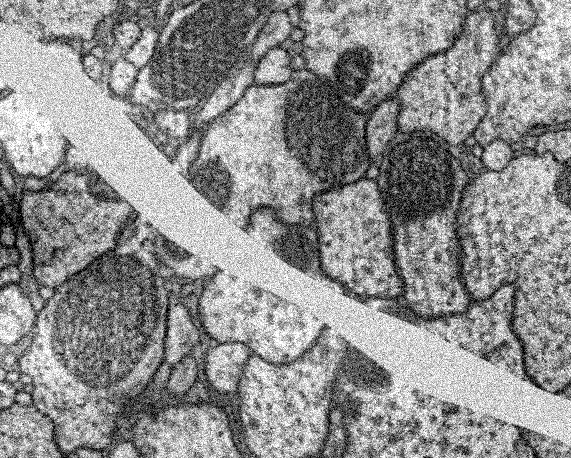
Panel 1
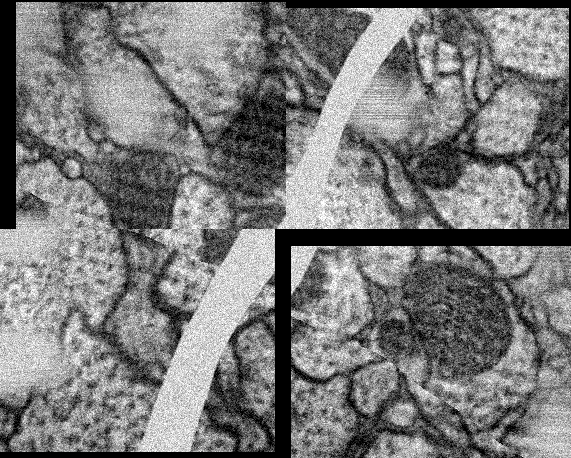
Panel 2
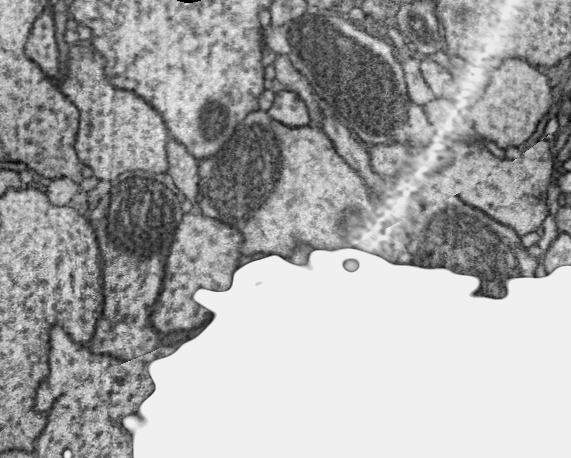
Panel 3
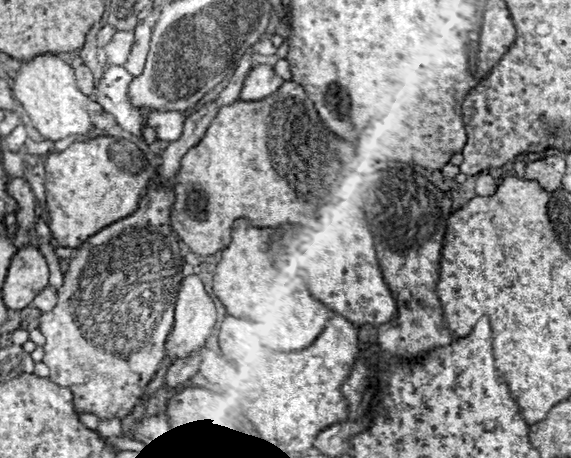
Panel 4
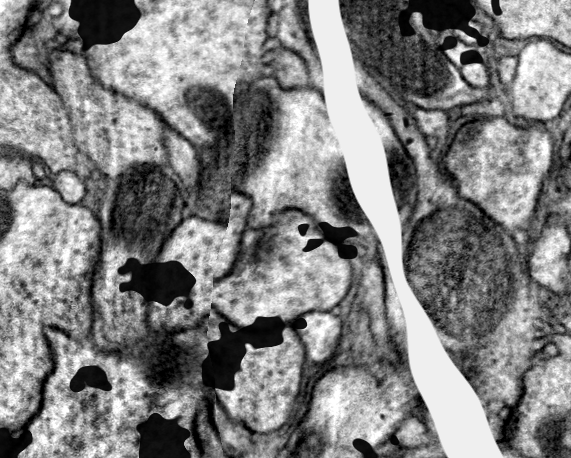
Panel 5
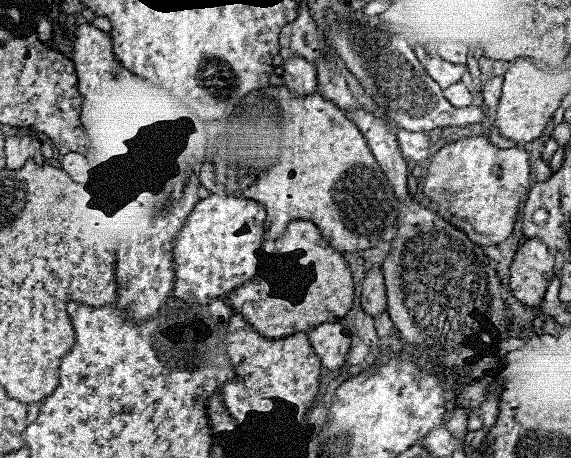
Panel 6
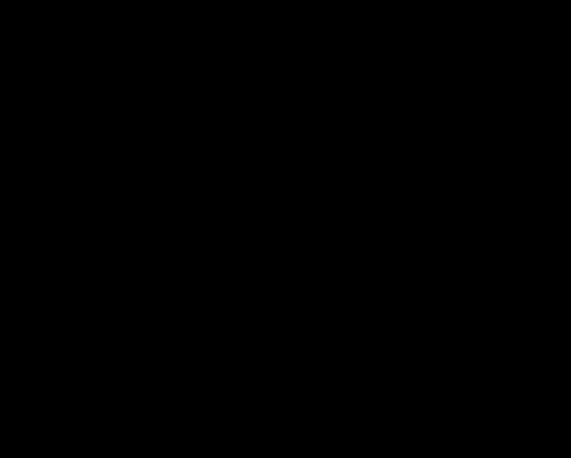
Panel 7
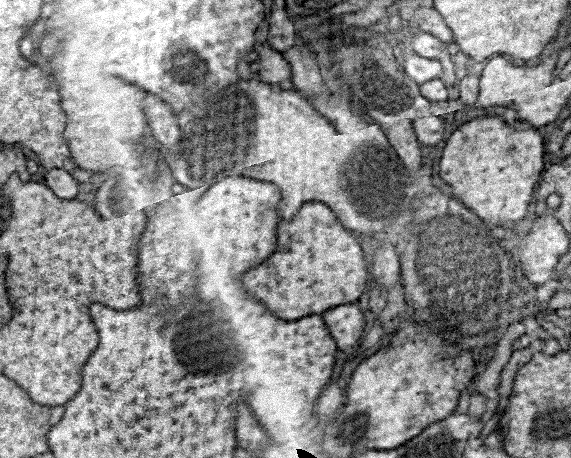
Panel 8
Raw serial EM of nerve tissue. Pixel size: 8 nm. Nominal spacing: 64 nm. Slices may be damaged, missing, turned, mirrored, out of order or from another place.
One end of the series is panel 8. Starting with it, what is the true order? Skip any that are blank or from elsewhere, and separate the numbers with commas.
8, 6, 5, 1, 3, 4, 2

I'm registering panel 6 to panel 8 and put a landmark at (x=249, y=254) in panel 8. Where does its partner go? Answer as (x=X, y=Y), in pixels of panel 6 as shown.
(x=235, y=271)

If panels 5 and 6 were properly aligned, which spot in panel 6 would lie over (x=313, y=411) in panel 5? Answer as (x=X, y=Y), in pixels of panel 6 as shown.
(x=333, y=420)

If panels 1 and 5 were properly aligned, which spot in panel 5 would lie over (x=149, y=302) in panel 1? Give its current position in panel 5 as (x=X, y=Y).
(x=414, y=258)

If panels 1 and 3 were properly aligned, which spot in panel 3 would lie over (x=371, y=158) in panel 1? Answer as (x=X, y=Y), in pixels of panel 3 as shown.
(x=187, y=195)

